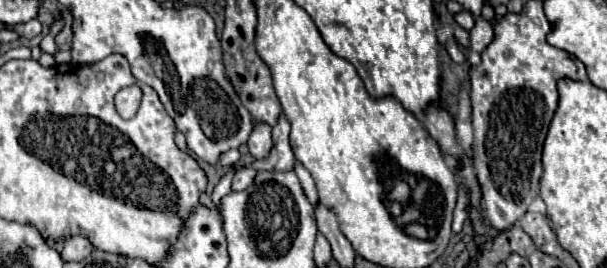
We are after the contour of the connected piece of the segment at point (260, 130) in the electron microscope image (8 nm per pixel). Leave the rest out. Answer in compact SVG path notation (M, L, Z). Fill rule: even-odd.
M255 123L247 145L255 159L263 159L271 149L271 127L267 123Z

